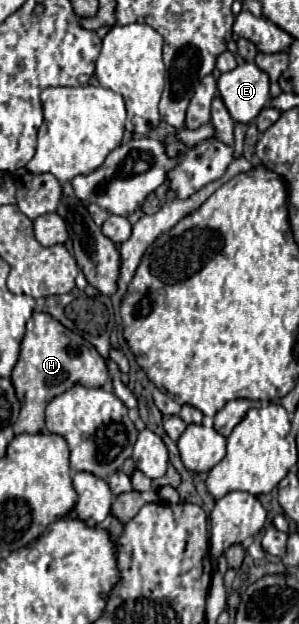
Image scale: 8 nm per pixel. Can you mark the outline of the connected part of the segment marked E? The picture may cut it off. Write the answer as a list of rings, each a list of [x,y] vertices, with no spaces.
[[[243,63],[219,77],[219,95],[237,123],[249,123],[267,105],[269,77],[255,63]]]

